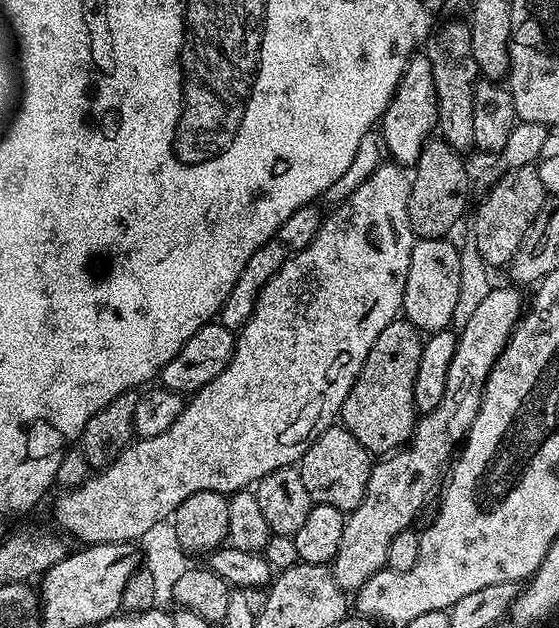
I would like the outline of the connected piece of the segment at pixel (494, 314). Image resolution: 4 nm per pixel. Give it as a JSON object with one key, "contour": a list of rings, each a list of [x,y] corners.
{"contour":[[[492,287],[486,299],[475,309],[474,315],[458,330],[454,359],[450,361],[450,371],[446,375],[446,391],[438,407],[434,411],[423,414],[417,420],[407,445],[373,464],[362,503],[358,503],[358,507],[345,516],[342,543],[338,543],[338,555],[332,560],[330,566],[338,587],[342,587],[345,591],[359,591],[377,571],[387,566],[386,551],[390,551],[390,543],[394,543],[394,537],[413,524],[412,520],[419,515],[420,508],[427,503],[428,496],[435,491],[436,484],[438,484],[437,489],[441,484],[458,446],[467,438],[476,413],[482,407],[484,385],[488,381],[490,371],[502,355],[504,348],[508,346],[508,340],[511,339],[512,332],[526,309],[526,301],[520,298],[521,290],[516,287],[511,288]]]}

